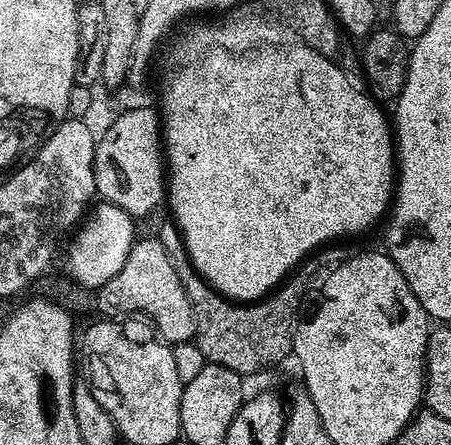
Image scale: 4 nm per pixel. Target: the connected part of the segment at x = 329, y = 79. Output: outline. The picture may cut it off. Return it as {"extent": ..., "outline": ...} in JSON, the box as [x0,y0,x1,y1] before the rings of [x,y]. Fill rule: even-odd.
{"extent":[159,18,394,302],"outline":[[[236,18],[230,20],[229,24],[200,24],[197,28],[182,33],[168,52],[168,65],[164,68],[164,89],[160,92],[161,105],[159,104],[162,109],[162,144],[166,149],[166,204],[172,207],[171,219],[180,229],[196,271],[221,296],[237,302],[255,302],[269,295],[307,252],[312,252],[339,236],[356,236],[359,232],[374,227],[383,216],[385,219],[394,200],[394,136],[390,131],[389,117],[387,120],[380,109],[383,107],[367,91],[356,96],[356,92],[348,88],[353,77],[344,73],[336,65],[335,59],[324,57],[310,45],[297,39],[287,42],[277,42],[272,38],[256,40],[257,25],[247,24]]]}

